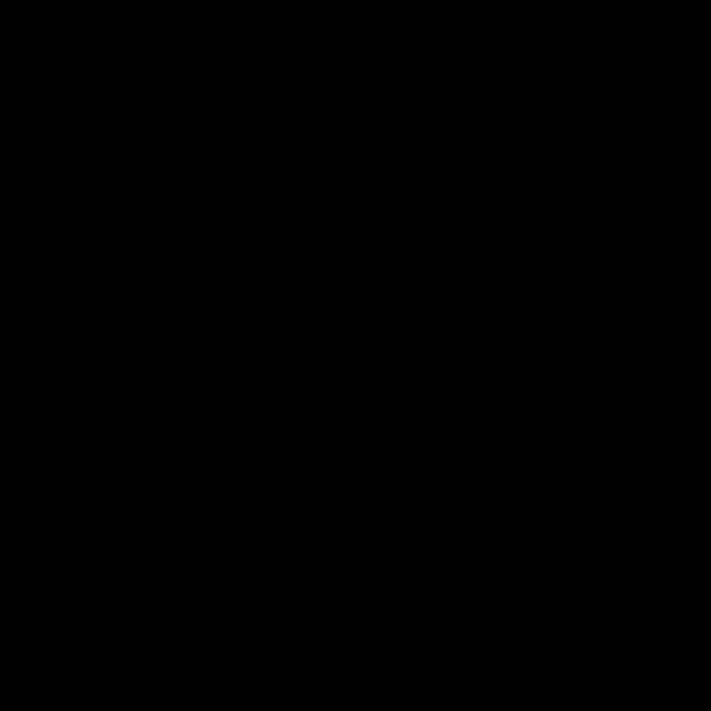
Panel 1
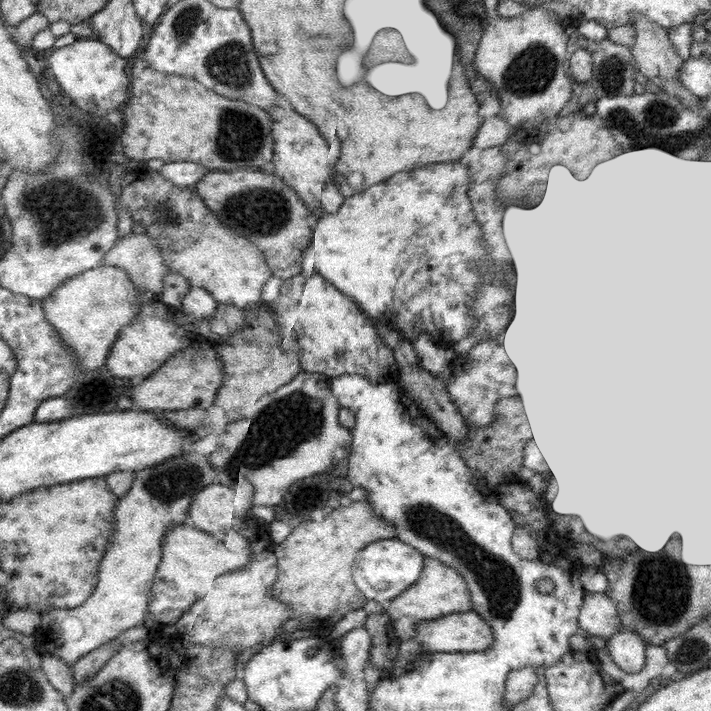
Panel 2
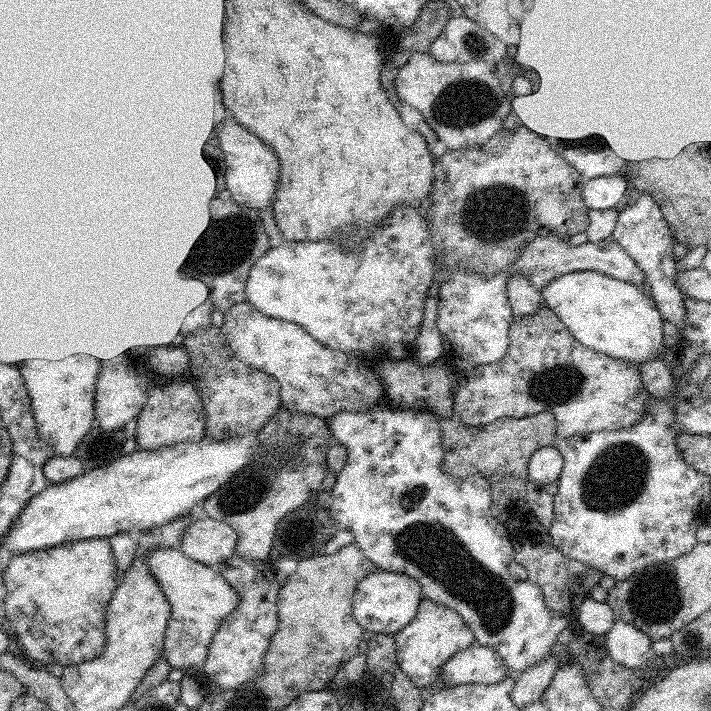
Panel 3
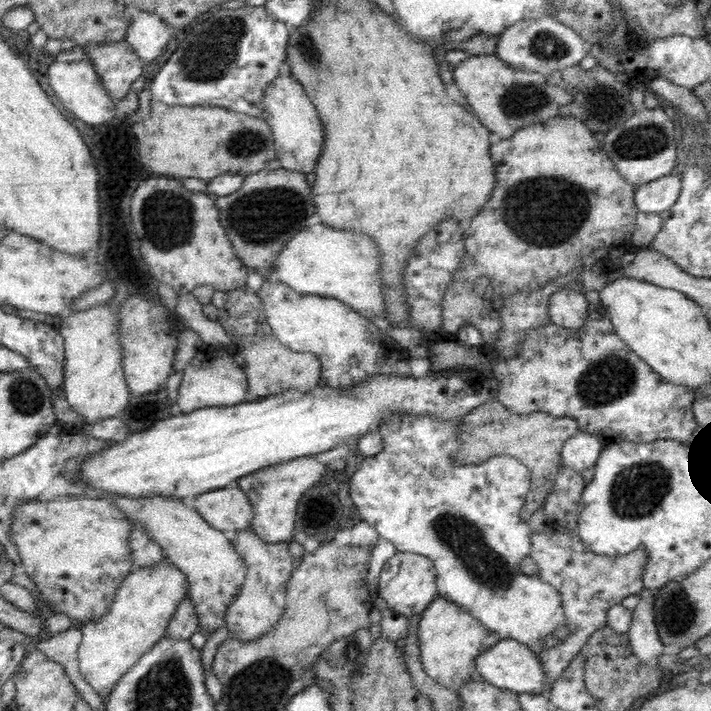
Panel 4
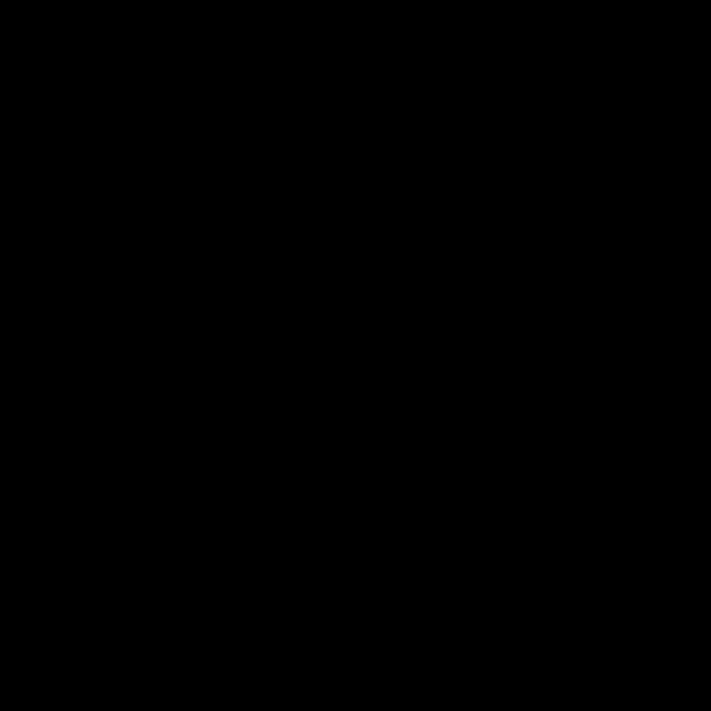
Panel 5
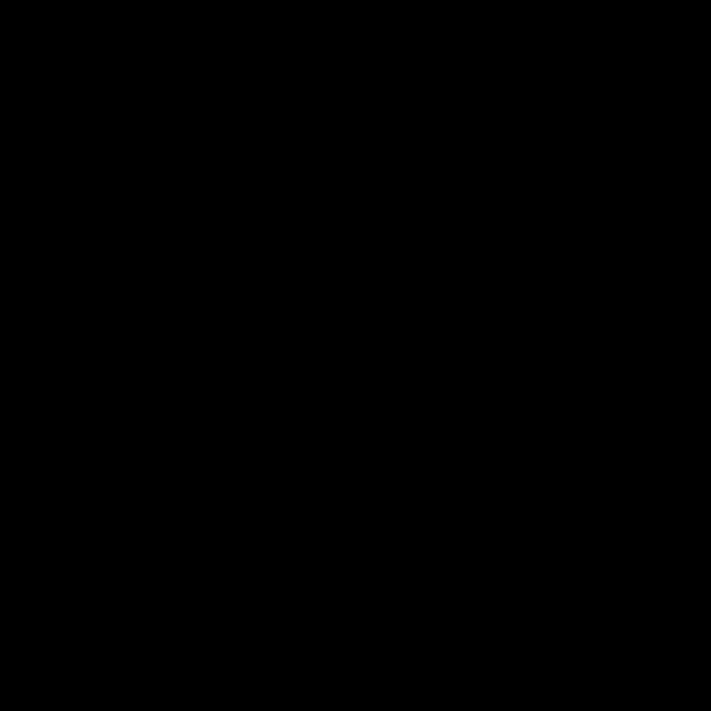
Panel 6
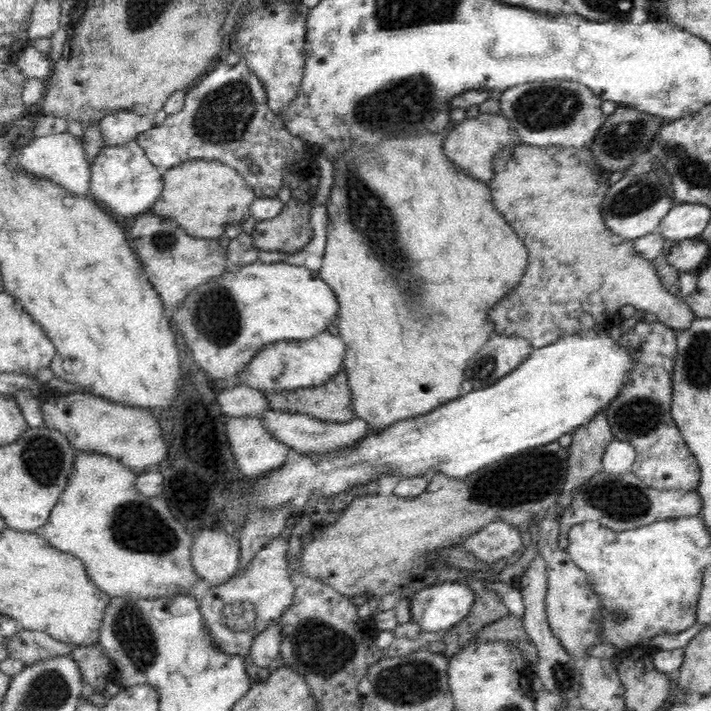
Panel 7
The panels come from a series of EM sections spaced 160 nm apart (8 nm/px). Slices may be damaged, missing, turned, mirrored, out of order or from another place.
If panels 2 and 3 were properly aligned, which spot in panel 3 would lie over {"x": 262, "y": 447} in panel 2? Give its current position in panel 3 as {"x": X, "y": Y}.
{"x": 251, "y": 490}

